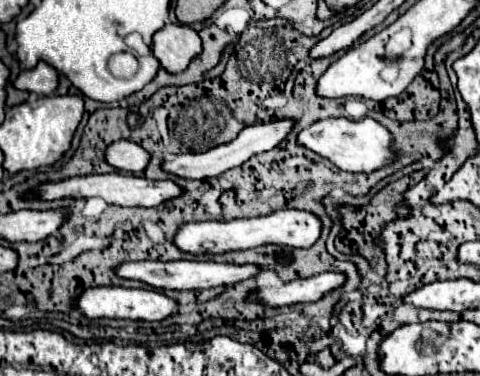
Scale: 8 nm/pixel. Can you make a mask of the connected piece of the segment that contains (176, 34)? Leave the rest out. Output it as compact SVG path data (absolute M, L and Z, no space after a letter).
M167 22L153 34L151 52L167 72L179 74L201 52L201 38L187 24Z

